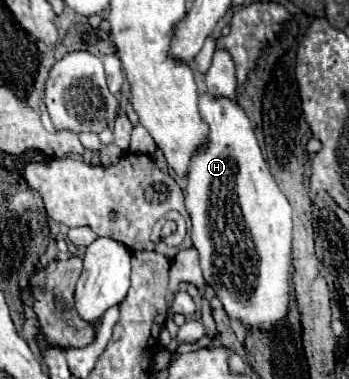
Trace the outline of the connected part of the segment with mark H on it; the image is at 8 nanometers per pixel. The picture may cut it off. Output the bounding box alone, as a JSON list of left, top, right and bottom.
[185,93,293,331]

